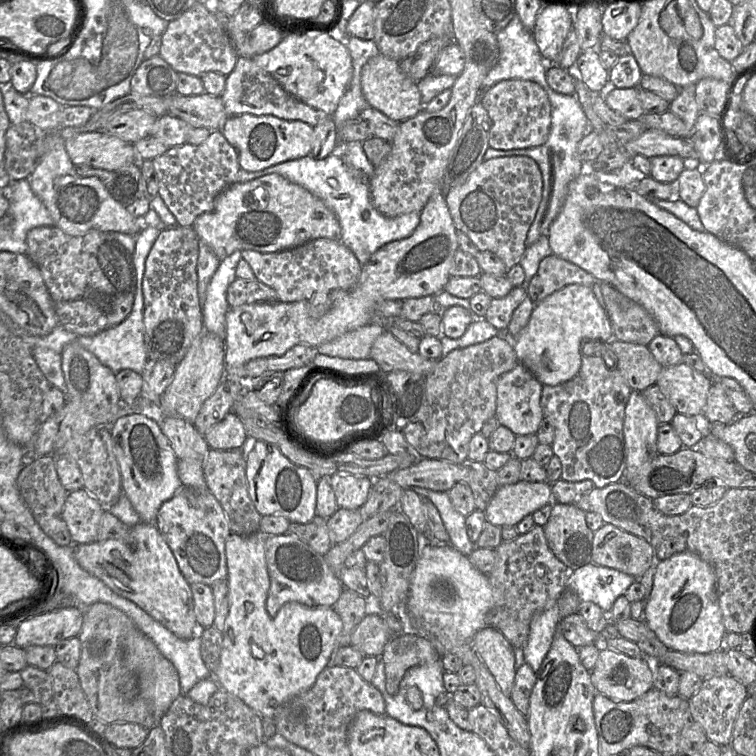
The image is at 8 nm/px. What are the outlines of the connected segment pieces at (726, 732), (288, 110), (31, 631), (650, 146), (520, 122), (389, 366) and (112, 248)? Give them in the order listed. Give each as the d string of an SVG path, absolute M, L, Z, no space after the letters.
M730 674L705 678L699 690L689 699L691 720L702 726L708 740L720 747L731 746L734 722L747 697L747 686Z
M238 57L234 70L226 77L226 87L221 99L228 116L246 113L256 116L273 115L284 120L300 120L312 127L329 117L324 111L290 95L271 74L246 57Z
M66 607L50 612L40 611L37 615L23 621L17 628L14 645L25 649L29 646L52 646L55 647L60 641L77 637L83 624L83 608Z
M646 130L638 138L622 145L624 150L626 150L630 155L640 154L648 159L656 156L678 156L683 159L684 168L687 168L689 165L702 167L702 163L699 161L697 152L690 140L673 137L658 130Z
M503 80L479 97L489 116L489 146L496 150L532 148L543 145L551 128L551 104L546 91L528 80Z
M388 330L381 333L374 341L370 358L384 373L402 370L424 375L433 370L437 361L424 358L418 352L411 352Z
M39 226L31 229L26 236L27 251L26 255L39 268L48 292L54 302L54 309L58 316L59 325L63 326L67 331L78 336L93 336L106 329L116 326L123 322L131 313L135 300L137 273L133 262L133 255L112 235L111 232L103 232L100 230L90 230L79 236L72 236L55 226Z

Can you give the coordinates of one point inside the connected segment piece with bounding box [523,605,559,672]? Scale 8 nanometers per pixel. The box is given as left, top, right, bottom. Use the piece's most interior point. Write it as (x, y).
(543, 625)

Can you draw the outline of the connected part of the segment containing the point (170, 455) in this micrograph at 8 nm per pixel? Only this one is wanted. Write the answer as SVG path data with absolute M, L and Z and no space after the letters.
M133 413L117 418L110 426L110 433L121 474L122 493L130 500L141 522L155 523L161 505L183 487L177 473L178 458L163 434L160 422L142 413Z

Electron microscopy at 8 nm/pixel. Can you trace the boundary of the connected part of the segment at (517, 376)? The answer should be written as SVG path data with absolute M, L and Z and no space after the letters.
M522 363L502 374L497 380L496 417L500 425L510 429L516 436L536 434L544 414L541 408L543 385Z

